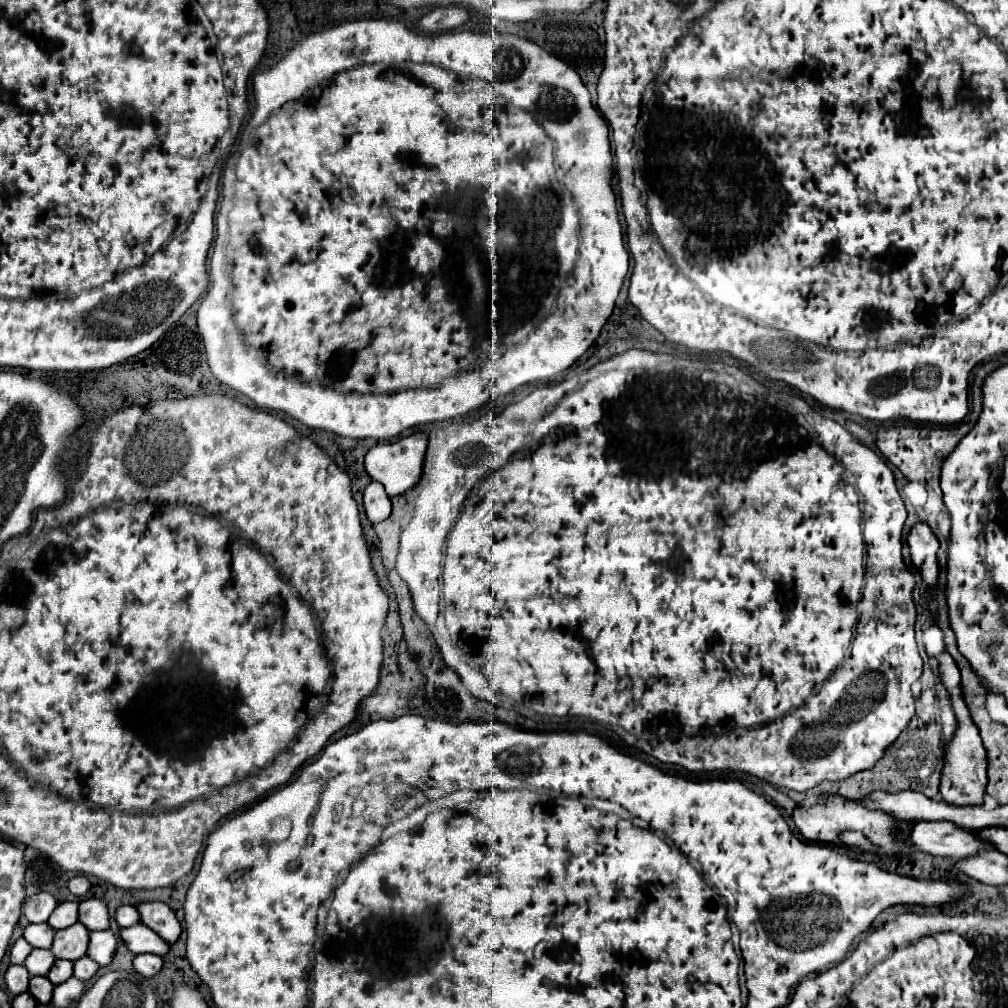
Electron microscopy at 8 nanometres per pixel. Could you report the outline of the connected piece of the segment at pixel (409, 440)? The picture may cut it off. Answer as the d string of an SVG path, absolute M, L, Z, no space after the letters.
M418 431L418 433L412 433L408 437L402 437L394 443L382 443L382 445L376 445L372 447L368 453L366 453L366 461L364 461L364 467L366 467L366 473L372 477L372 481L378 481L384 485L386 493L390 497L394 495L400 495L404 491L408 491L410 487L414 487L420 479L420 473L422 473L422 461L424 461L424 453L426 453L426 445L428 445L428 437L426 433Z

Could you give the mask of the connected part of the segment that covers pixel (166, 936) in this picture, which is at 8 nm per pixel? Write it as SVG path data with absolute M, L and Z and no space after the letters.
M160 901L140 903L138 911L140 911L142 923L152 931L156 931L166 943L174 943L180 937L180 931L182 931L180 923L174 911L166 903L160 903Z

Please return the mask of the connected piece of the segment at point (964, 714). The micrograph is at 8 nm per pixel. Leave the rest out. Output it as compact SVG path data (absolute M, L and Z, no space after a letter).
M944 653L940 659L940 679L948 687L958 719L958 731L956 735L946 743L946 763L944 763L944 773L942 773L942 783L940 783L940 795L942 801L948 805L982 805L984 803L984 793L986 793L986 749L982 745L982 739L978 735L976 725L970 719L970 713L964 705L962 693L960 693L960 671L954 663L954 659Z

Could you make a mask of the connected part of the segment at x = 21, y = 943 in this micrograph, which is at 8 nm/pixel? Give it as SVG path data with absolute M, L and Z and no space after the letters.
M20 937L20 939L12 945L12 949L10 949L10 961L12 961L12 963L24 963L24 959L30 955L32 949L34 949L34 947L30 947L30 943L28 943L24 937Z

